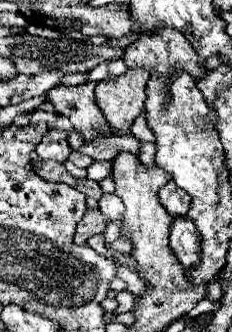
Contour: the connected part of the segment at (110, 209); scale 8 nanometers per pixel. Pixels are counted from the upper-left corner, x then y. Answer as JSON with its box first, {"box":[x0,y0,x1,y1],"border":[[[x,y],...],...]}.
{"box":[99,194,125,222],"border":[[[103,194],[99,200],[99,210],[107,218],[107,222],[115,222],[115,220],[123,218],[125,206],[115,194]]]}

